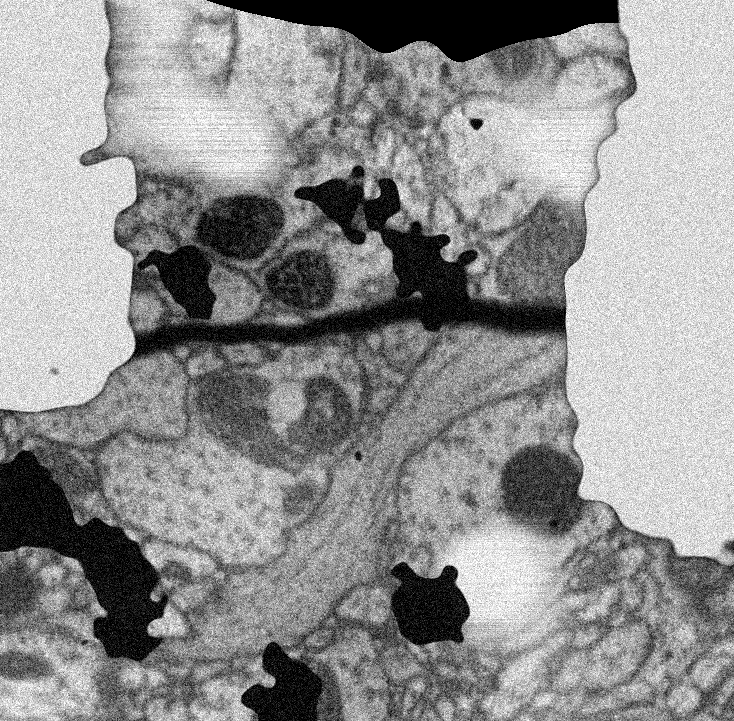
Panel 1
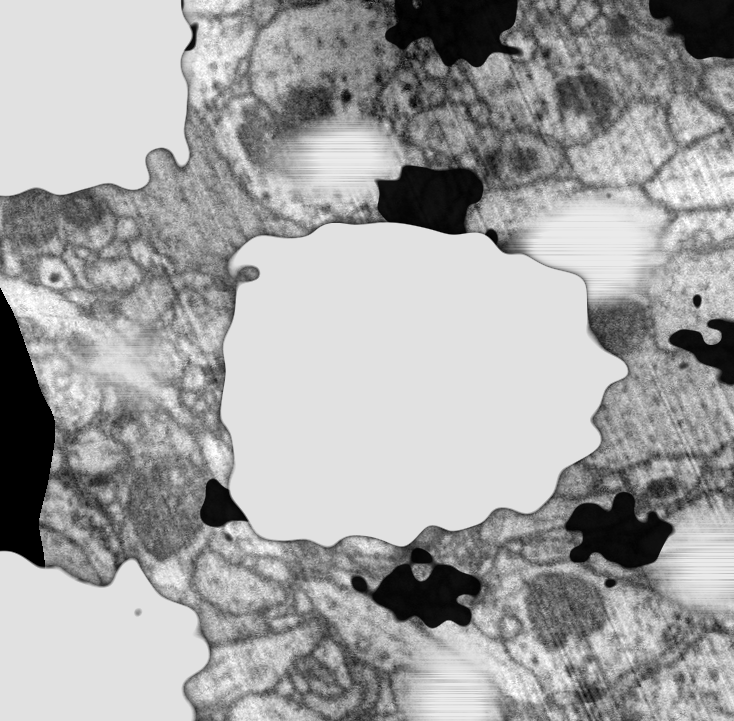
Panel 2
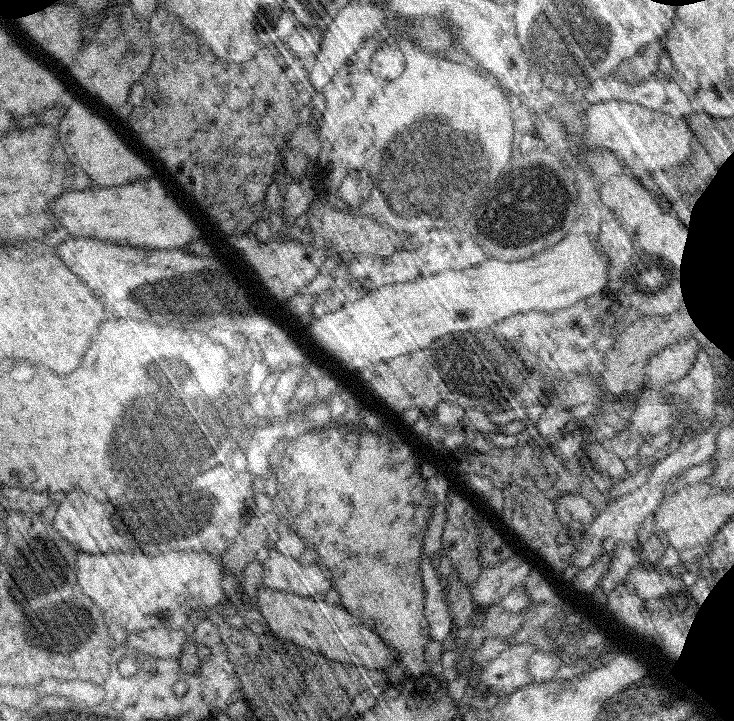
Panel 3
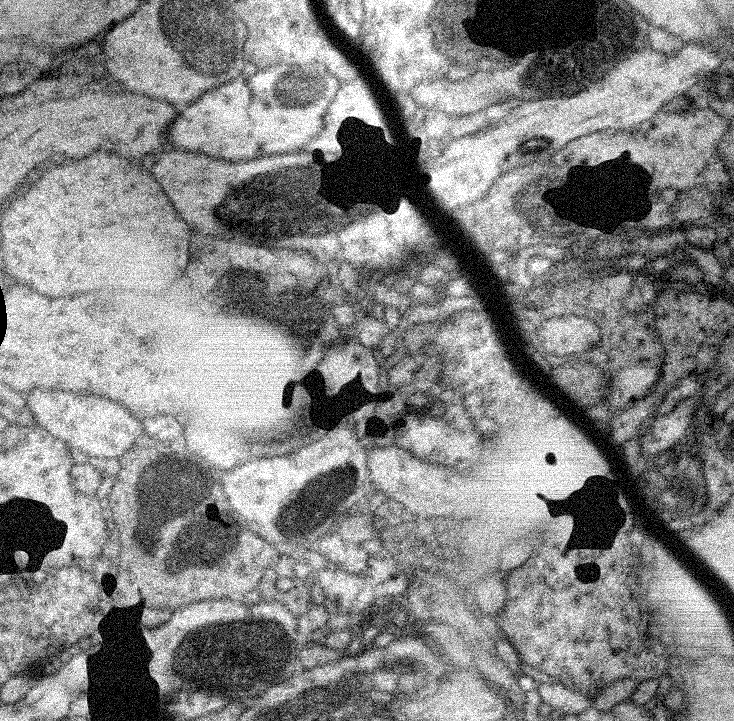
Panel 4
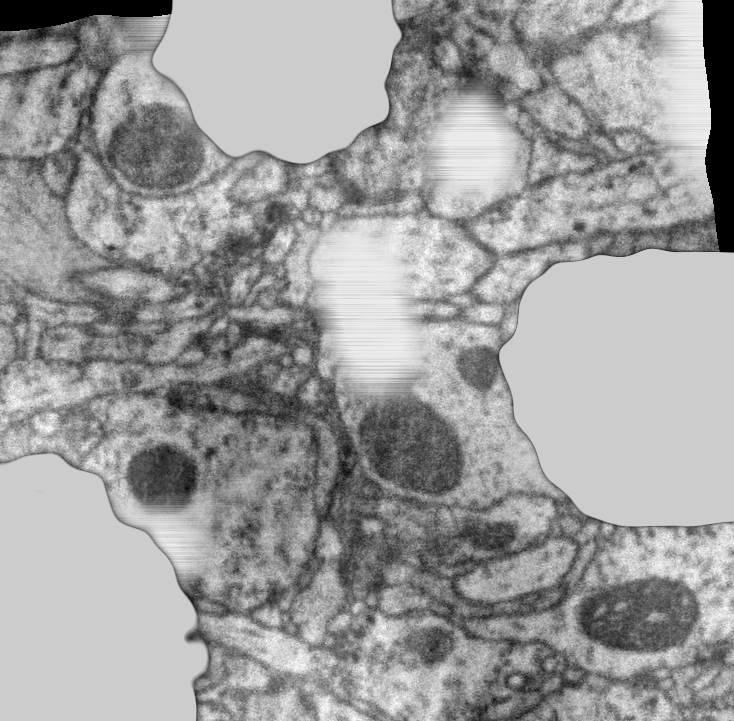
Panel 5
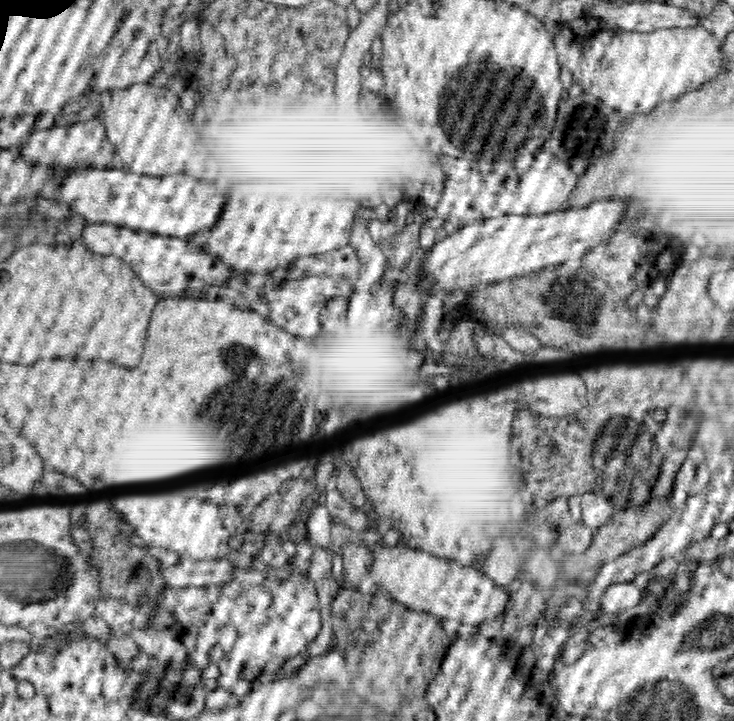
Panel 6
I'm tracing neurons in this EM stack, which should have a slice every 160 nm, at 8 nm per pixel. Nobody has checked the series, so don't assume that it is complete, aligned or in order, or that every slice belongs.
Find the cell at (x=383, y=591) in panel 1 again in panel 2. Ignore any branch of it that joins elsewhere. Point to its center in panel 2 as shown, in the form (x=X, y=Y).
(x=505, y=518)

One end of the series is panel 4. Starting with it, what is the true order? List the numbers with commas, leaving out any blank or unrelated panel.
4, 3, 6, 5, 2, 1

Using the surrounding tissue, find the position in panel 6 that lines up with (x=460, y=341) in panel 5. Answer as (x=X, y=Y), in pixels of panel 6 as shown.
(x=195, y=323)

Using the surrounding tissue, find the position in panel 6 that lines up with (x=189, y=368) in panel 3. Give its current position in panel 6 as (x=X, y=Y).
(x=245, y=355)

